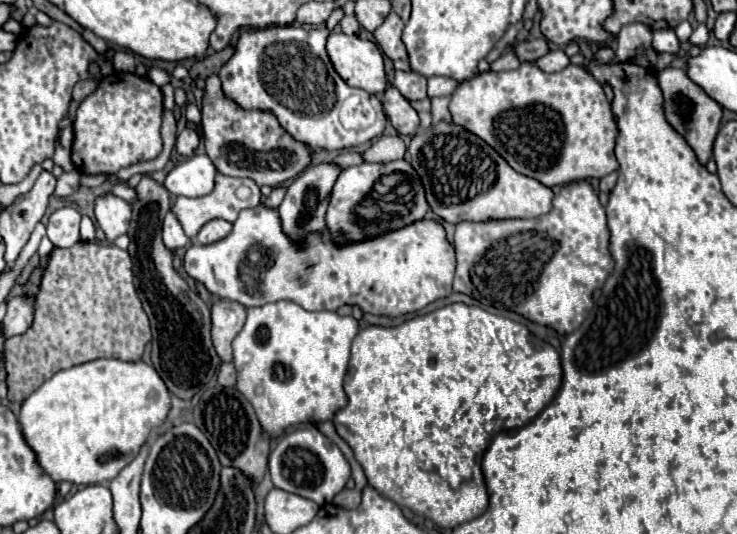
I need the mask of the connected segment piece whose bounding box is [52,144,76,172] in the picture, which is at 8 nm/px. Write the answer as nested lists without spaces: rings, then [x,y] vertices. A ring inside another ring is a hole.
[[[56,144],[56,154],[54,154],[52,162],[54,162],[56,166],[60,166],[64,172],[72,172],[72,170],[76,170],[74,164],[70,162],[70,150],[62,148],[60,144]]]

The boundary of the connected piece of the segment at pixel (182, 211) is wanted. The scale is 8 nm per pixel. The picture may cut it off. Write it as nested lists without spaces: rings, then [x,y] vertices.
[[[218,174],[216,176],[216,186],[210,194],[202,196],[202,198],[176,198],[172,202],[172,212],[178,216],[184,232],[194,238],[198,234],[198,230],[214,220],[214,218],[222,218],[222,220],[228,220],[228,222],[234,222],[238,218],[238,212],[244,210],[244,208],[252,208],[252,206],[258,206],[262,202],[262,192],[260,192],[260,186],[256,182],[252,182],[250,178],[232,178],[232,176],[224,176],[224,174]]]

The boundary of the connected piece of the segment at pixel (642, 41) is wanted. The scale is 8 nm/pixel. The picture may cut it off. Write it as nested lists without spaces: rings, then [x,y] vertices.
[[[628,24],[620,30],[618,36],[618,48],[616,48],[616,58],[614,62],[626,62],[634,58],[638,52],[646,50],[652,42],[652,30],[644,24]]]

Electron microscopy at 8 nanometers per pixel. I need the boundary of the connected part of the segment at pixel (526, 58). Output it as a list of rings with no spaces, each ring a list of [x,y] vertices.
[[[544,38],[540,40],[524,40],[524,42],[514,42],[512,52],[520,62],[532,62],[538,60],[548,52],[548,42]]]

